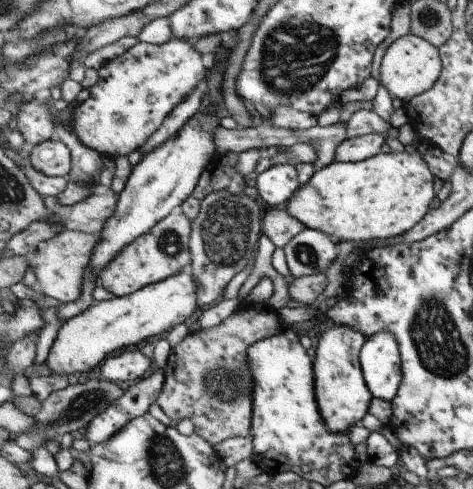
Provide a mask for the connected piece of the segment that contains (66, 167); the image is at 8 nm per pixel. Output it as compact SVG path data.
M56 137L41 142L30 150L32 166L49 177L67 177L72 170L72 151Z

